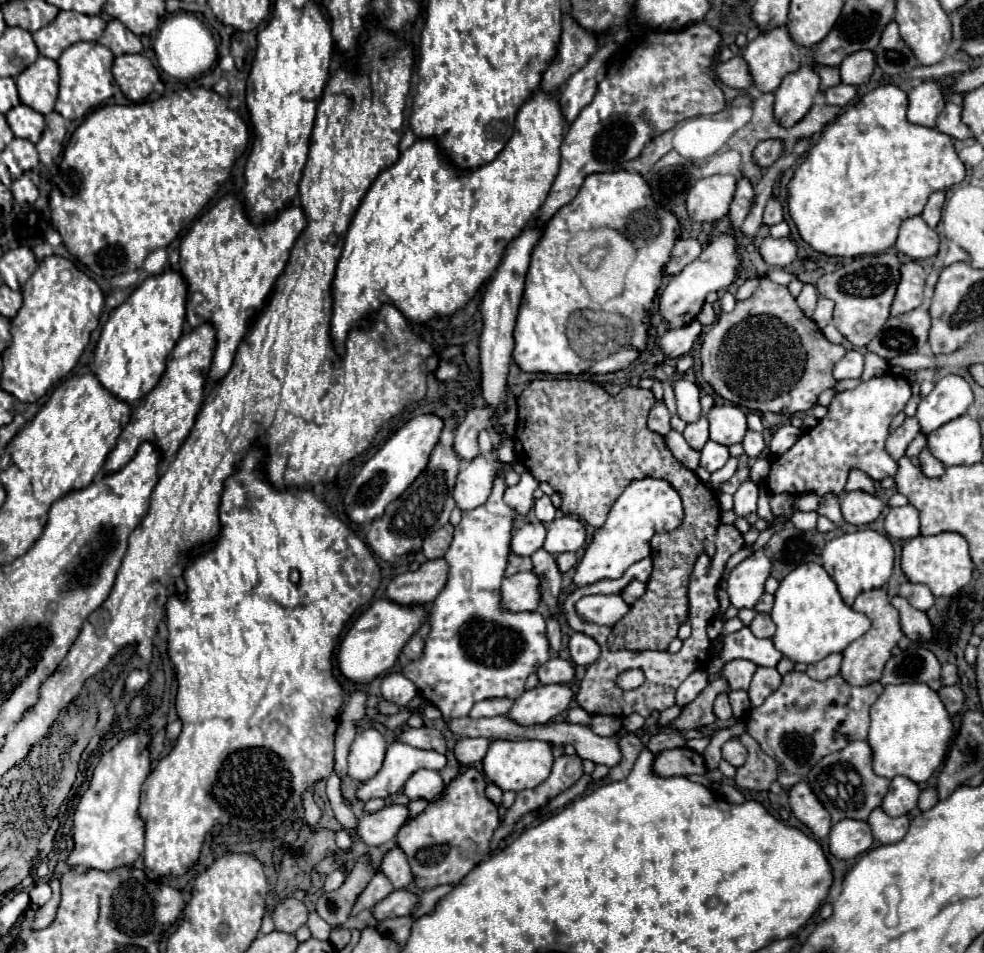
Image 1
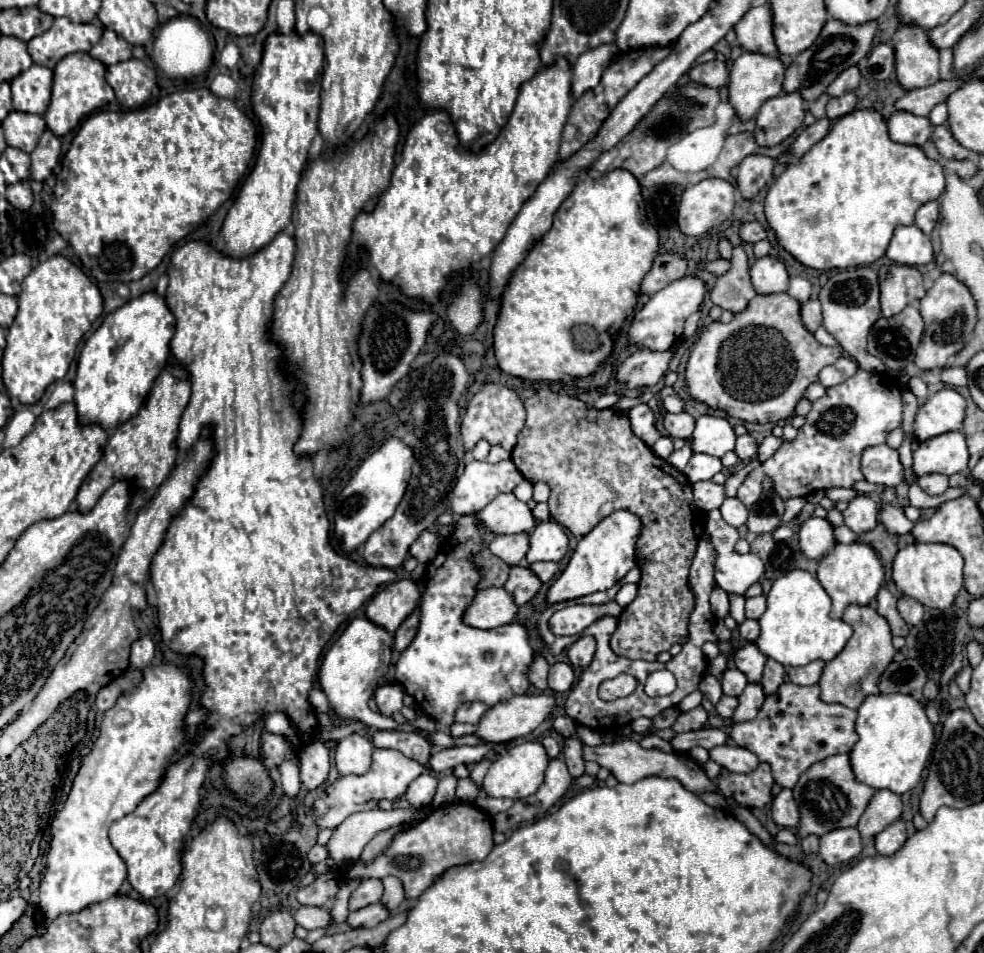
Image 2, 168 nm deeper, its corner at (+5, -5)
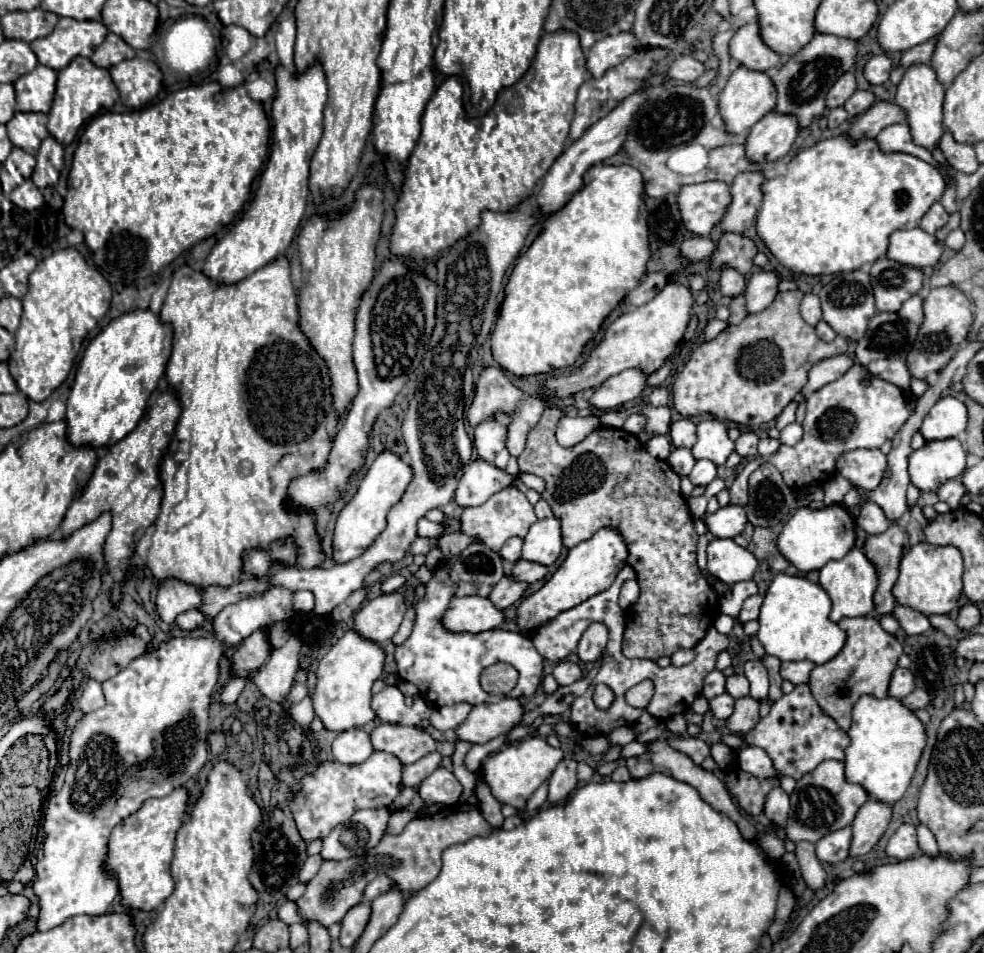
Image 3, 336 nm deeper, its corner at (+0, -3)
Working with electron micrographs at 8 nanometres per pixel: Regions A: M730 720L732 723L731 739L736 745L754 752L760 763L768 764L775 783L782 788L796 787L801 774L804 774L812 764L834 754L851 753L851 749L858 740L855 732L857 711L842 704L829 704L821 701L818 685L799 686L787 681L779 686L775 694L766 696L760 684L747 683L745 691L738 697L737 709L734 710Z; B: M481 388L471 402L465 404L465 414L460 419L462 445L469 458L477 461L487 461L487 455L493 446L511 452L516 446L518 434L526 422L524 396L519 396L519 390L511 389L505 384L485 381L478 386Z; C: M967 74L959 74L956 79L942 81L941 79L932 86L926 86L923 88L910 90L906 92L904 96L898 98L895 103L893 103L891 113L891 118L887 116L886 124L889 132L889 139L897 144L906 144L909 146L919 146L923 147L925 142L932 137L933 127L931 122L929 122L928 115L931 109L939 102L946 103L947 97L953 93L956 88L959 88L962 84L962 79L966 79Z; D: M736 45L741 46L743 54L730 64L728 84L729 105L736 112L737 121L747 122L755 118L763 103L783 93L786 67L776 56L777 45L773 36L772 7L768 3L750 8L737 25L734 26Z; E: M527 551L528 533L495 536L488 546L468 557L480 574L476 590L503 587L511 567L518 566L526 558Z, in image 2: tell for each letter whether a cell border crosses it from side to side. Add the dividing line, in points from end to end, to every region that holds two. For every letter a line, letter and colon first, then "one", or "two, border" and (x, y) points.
A: two, border (766, 696), (753, 719), (732, 723)
B: two, border (491, 447), (484, 439), (481, 439), (470, 450), (469, 454)
C: two, border (893, 111), (902, 110), (927, 117)
D: two, border (744, 51), (753, 51), (775, 57)
E: two, border (485, 547), (500, 557), (510, 567)

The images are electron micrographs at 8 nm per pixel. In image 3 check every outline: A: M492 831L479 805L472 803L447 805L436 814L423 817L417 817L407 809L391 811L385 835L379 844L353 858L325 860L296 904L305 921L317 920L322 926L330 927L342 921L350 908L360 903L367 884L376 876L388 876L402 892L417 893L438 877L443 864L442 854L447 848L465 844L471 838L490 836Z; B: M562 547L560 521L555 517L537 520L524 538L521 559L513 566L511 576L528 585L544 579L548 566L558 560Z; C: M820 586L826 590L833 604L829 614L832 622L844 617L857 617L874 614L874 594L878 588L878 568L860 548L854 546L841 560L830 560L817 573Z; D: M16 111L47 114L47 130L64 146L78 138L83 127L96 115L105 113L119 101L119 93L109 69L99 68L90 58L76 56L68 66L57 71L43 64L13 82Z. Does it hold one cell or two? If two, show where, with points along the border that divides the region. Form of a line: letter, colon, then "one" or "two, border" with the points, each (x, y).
A: two, border (417, 817), (414, 817), (399, 833), (385, 834)
B: two, border (521, 559), (543, 563), (547, 567)
C: one
D: two, border (57, 71), (54, 96), (50, 109), (46, 113)

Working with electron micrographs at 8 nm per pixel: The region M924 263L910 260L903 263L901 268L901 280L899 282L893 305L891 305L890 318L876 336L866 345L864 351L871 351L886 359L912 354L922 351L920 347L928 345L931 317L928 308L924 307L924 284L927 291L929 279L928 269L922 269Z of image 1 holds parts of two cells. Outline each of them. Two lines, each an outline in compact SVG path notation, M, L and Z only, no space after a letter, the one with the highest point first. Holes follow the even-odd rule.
M910 260L903 263L901 268L901 280L899 282L890 314L898 317L904 313L909 313L918 307L924 307L922 297L924 297L924 284L927 291L929 279L928 269L922 269L924 263L917 260Z
M918 307L898 317L890 316L881 331L866 345L864 351L871 351L885 360L904 354L920 352L922 351L920 348L922 345L924 347L928 345L930 326L931 317L926 307Z

